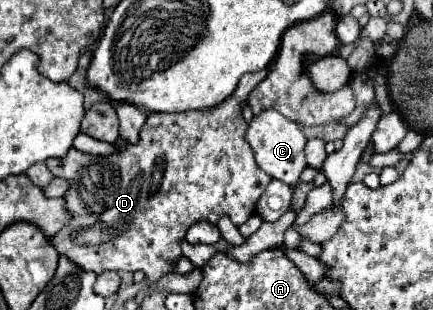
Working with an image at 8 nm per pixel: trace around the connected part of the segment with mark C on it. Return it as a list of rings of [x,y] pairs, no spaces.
[[[262,111],[260,115],[256,115],[252,119],[252,123],[246,131],[246,139],[254,149],[256,163],[260,169],[264,169],[270,177],[274,177],[286,185],[300,183],[300,175],[308,165],[306,165],[306,157],[304,157],[306,137],[296,123],[292,123],[278,111]]]

